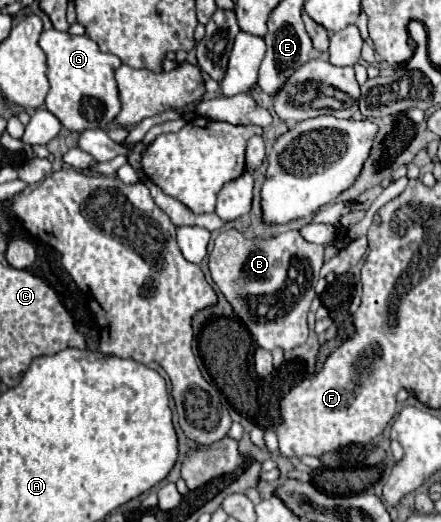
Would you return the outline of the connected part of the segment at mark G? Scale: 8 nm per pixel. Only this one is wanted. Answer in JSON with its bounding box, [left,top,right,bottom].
[39,30,121,130]

